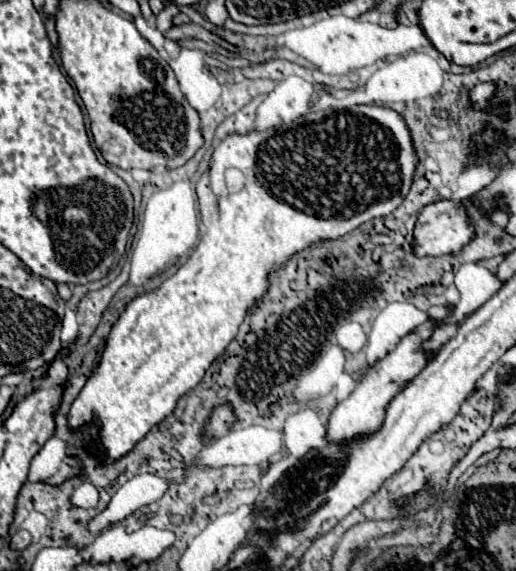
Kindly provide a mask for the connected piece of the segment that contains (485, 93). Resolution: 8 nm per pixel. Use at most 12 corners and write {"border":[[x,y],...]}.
{"border":[[490,82],[472,88],[470,100],[486,108],[496,86]]}

